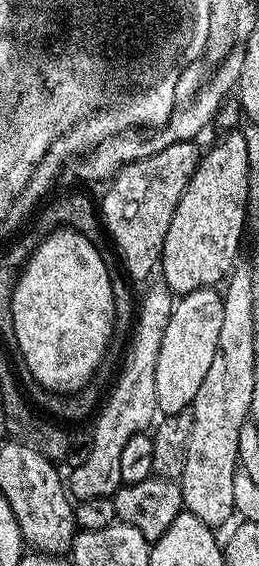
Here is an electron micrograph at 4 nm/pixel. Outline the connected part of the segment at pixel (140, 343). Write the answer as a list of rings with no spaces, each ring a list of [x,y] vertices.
[[[158,286],[149,288],[139,303],[139,320],[131,335],[131,352],[123,363],[123,372],[120,373],[103,412],[95,419],[95,428],[91,431],[91,448],[88,449],[87,456],[72,469],[71,479],[69,475],[69,491],[76,500],[113,496],[121,486],[121,449],[125,449],[125,441],[146,432],[147,426],[156,422],[154,370],[157,369],[158,350],[161,349],[162,338],[170,325],[173,308],[172,292],[166,286]]]

